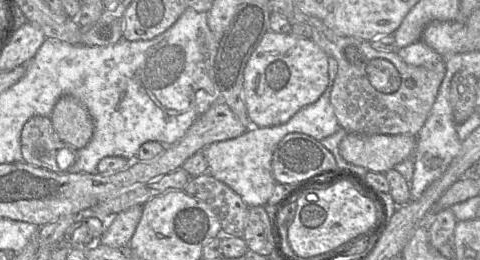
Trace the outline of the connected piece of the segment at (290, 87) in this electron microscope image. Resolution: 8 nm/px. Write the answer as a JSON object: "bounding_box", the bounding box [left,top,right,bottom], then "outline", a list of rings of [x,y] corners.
{"bounding_box":[244,31,329,127],"outline":[[[268,31],[251,55],[244,70],[244,100],[251,127],[272,127],[288,122],[297,112],[315,103],[329,82],[329,55],[312,39]]]}

